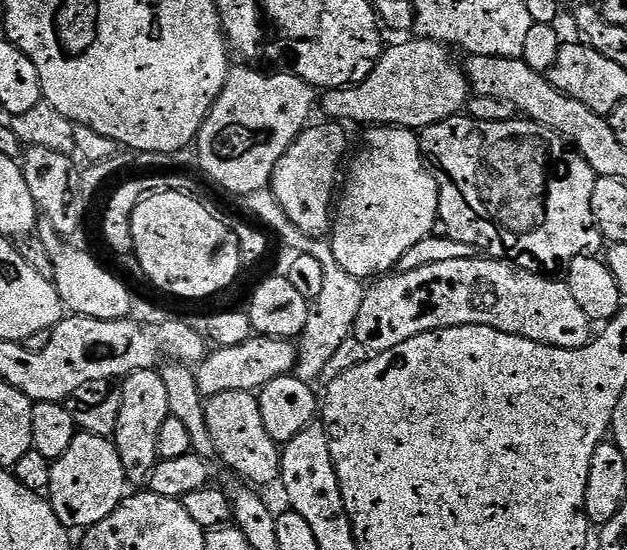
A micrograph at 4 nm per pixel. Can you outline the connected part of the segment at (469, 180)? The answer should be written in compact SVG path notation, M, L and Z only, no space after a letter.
M458 116L448 118L442 122L437 122L434 126L426 126L420 131L421 153L425 155L428 165L434 171L442 170L445 175L440 175L439 189L439 221L447 224L449 237L463 244L476 246L479 251L484 252L488 257L508 260L521 270L529 270L532 274L542 272L553 272L556 266L564 267L581 254L597 252L603 243L601 229L597 226L597 221L593 218L591 208L591 192L595 192L595 184L598 176L591 168L591 164L585 162L585 157L579 153L566 139L556 134L551 128L541 126L532 120L514 120L512 122L488 122L487 120L475 120L468 116Z

